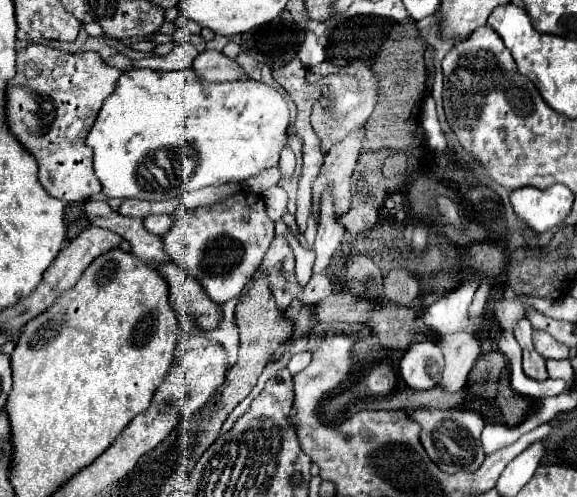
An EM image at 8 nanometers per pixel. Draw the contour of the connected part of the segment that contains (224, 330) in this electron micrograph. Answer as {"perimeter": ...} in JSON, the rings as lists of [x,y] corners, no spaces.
{"perimeter":[[[227,307],[229,315],[225,317],[225,323],[221,321],[219,329],[203,329],[203,337],[217,341],[227,351],[229,365],[237,361],[237,333],[235,333],[235,323],[233,323],[233,311],[235,307]]]}

